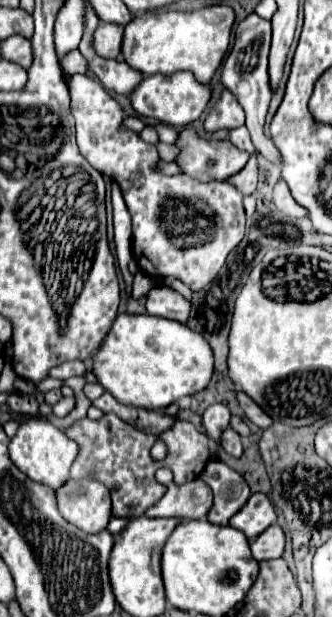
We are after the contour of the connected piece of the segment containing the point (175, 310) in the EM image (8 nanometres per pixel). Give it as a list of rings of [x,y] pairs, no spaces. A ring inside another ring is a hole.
[[[161,286],[153,288],[147,294],[147,314],[151,316],[161,316],[161,318],[171,318],[181,324],[187,324],[191,312],[191,304],[175,290]]]

